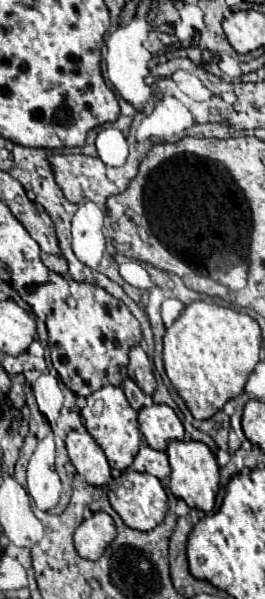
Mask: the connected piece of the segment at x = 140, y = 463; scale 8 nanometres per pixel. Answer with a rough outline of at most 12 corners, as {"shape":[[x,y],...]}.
{"shape":[[140,445],[132,469],[158,479],[170,475],[166,453]]}

